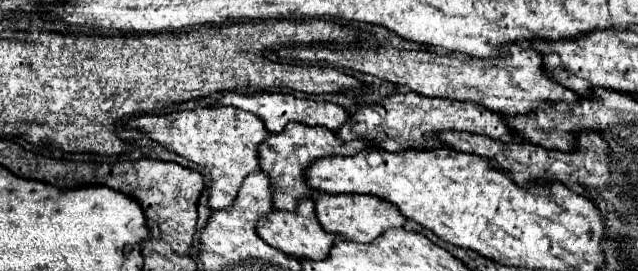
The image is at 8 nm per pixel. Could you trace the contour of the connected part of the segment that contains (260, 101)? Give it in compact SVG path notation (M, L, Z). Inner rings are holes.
M225 93L225 95L217 101L217 105L231 105L231 107L237 107L237 109L243 109L243 111L249 111L249 113L261 117L263 123L265 123L265 127L267 127L271 133L281 133L289 121L303 123L303 125L323 125L323 127L327 127L327 129L331 129L331 131L337 131L337 129L349 119L349 113L347 113L341 105L327 103L327 101L299 99L299 97L289 95L289 93L255 93L255 95Z

